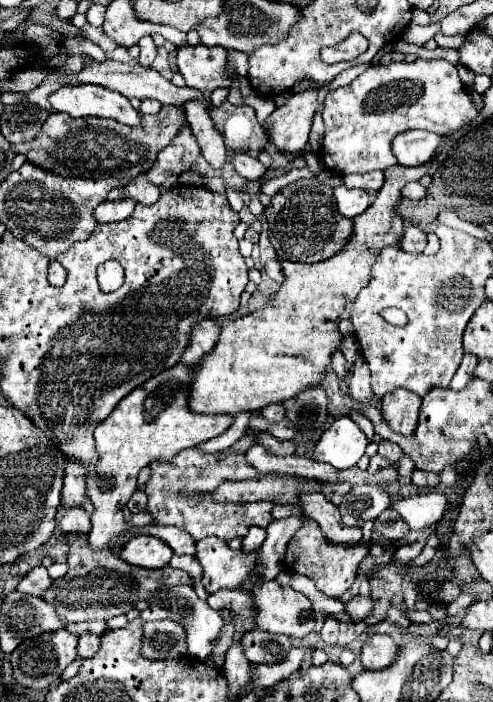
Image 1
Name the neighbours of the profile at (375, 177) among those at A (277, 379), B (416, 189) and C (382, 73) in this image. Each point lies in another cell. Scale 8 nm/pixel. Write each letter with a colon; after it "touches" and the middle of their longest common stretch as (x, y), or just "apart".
A: touches (382, 184)
B: apart
C: touches (363, 172)

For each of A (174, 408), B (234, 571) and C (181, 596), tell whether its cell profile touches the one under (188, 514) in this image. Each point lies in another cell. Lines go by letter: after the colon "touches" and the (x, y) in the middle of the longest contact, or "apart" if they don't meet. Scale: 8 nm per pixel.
A: touches (174, 456)
B: touches (215, 536)
C: apart

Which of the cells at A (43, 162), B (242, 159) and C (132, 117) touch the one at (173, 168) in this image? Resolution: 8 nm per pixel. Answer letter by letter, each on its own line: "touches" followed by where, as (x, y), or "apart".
A: touches (166, 146)
B: apart
C: apart

